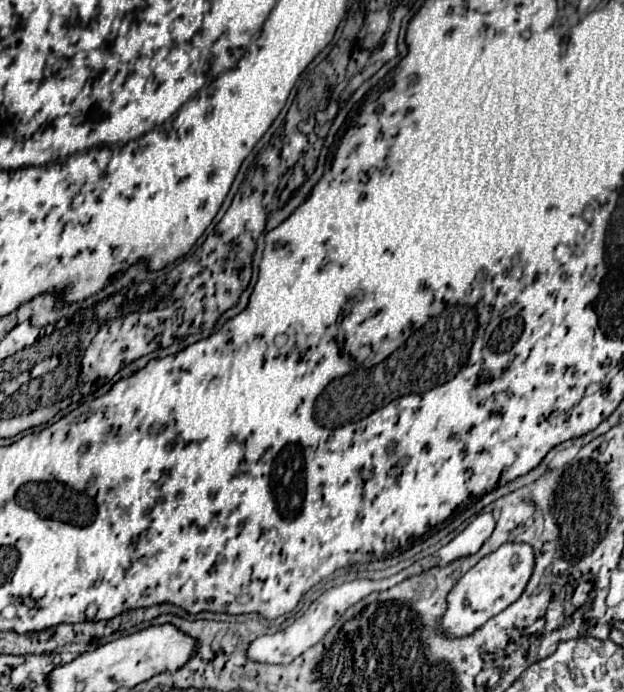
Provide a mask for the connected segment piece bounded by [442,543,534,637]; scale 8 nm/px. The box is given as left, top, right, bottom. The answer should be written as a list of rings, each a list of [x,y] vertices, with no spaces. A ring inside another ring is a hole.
[[[504,543],[498,551],[486,555],[476,567],[472,567],[450,591],[448,611],[442,617],[442,629],[450,637],[472,633],[488,619],[512,605],[528,585],[534,569],[534,549],[528,543]]]

